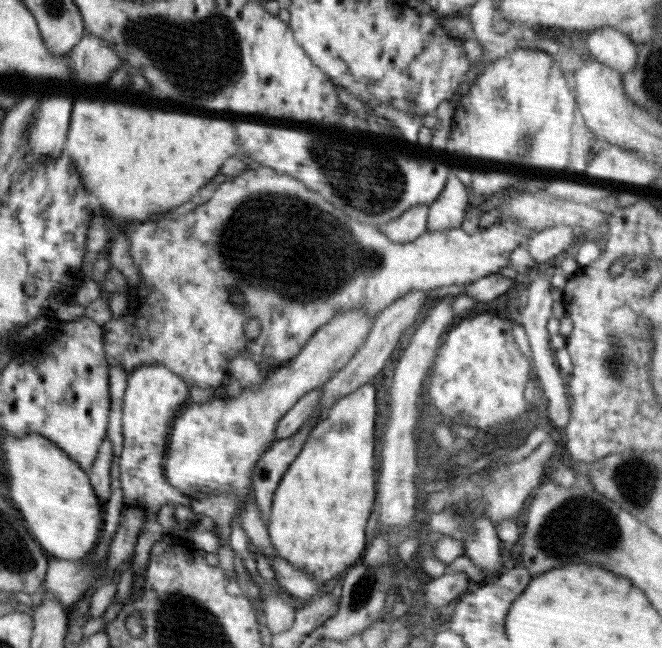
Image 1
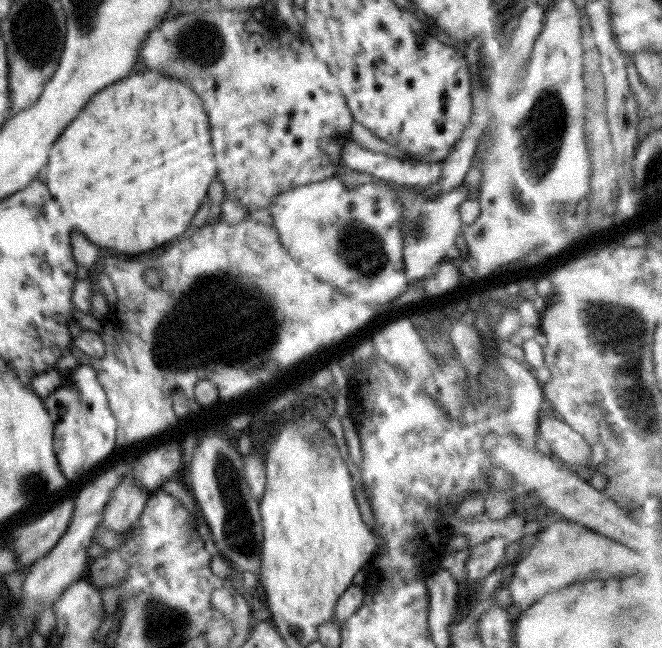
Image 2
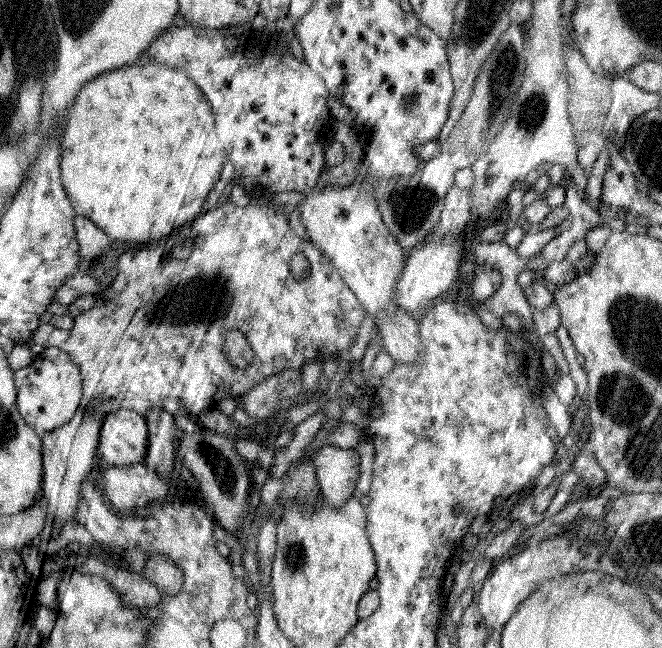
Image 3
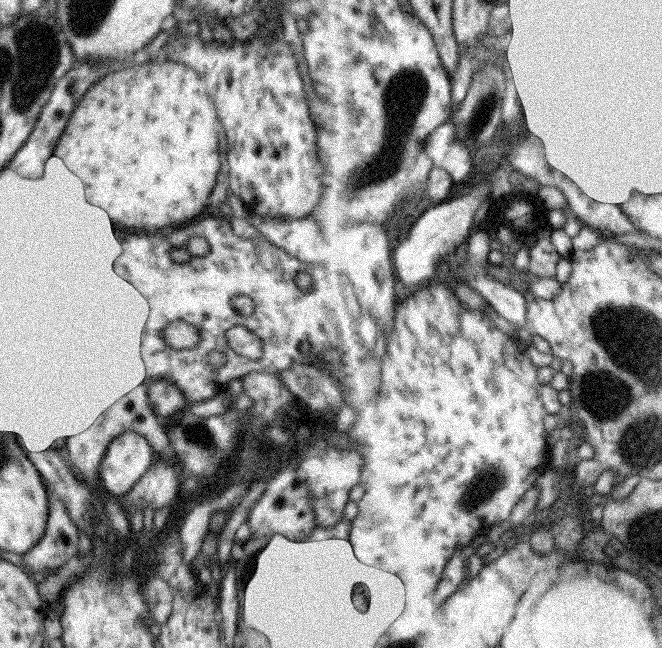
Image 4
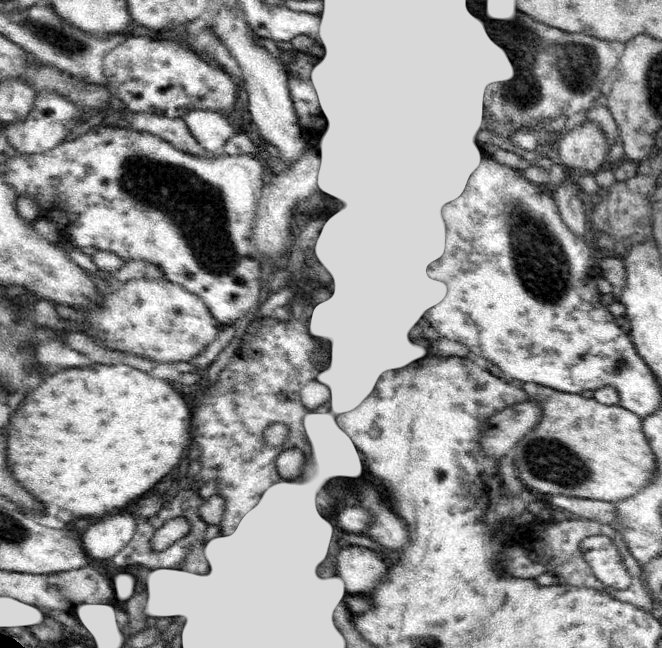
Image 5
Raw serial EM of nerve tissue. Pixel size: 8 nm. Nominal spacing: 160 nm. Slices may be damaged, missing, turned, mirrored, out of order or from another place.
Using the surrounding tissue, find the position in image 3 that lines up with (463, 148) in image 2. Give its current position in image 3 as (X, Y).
(448, 119)

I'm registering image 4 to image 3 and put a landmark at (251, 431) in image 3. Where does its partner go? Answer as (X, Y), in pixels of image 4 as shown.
(265, 414)

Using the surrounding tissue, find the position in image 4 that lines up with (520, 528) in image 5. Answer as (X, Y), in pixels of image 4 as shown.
(194, 593)

